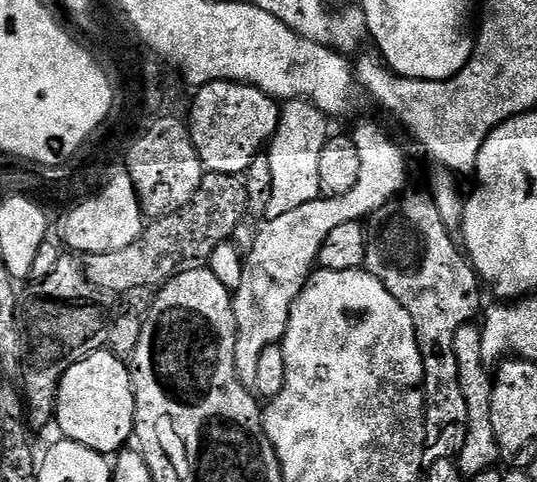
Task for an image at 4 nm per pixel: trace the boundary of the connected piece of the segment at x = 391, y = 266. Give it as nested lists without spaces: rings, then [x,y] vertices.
[[[405,193],[396,201],[380,207],[373,212],[371,222],[367,227],[367,240],[365,243],[365,265],[364,270],[369,271],[375,278],[383,284],[391,293],[391,297],[395,297],[395,301],[399,301],[399,305],[403,305],[403,309],[407,309],[407,313],[411,313],[411,321],[417,330],[417,344],[421,350],[423,357],[423,369],[425,370],[425,449],[429,453],[460,453],[463,449],[463,441],[467,441],[467,429],[469,422],[467,421],[467,397],[463,397],[463,389],[459,385],[459,361],[455,361],[455,333],[459,333],[459,329],[465,323],[474,322],[478,318],[479,312],[482,310],[481,290],[483,284],[473,269],[473,264],[463,254],[462,248],[453,244],[454,236],[447,229],[447,225],[443,225],[443,217],[439,217],[439,209],[435,209],[432,194],[425,195],[409,195]]]

